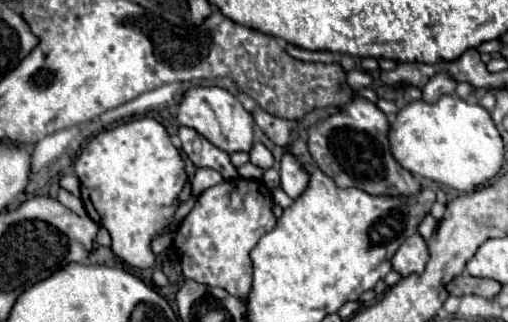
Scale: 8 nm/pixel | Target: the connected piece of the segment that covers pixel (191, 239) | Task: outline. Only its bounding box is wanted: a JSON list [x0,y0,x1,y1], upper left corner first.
[174,179,274,303]

